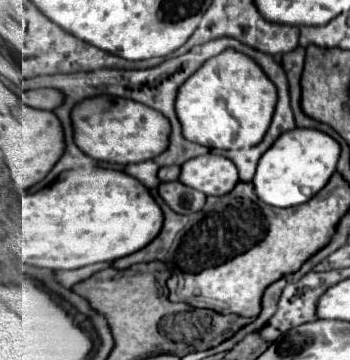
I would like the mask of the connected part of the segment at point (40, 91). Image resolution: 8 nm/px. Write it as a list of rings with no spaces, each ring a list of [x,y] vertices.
[[[37,88],[37,90],[27,90],[19,94],[21,100],[33,108],[41,108],[41,110],[55,110],[57,106],[63,104],[65,96],[61,90],[55,88]]]

